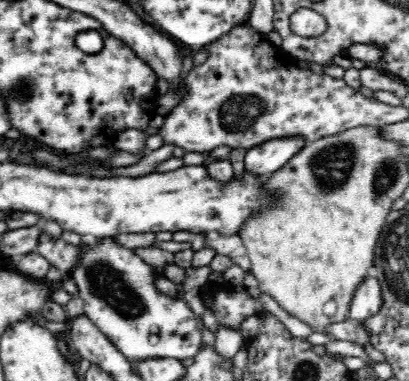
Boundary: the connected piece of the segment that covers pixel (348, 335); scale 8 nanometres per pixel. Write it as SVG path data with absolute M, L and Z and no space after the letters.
M347 319L345 321L338 321L337 323L329 324L323 331L336 339L358 343L375 364L387 362L383 353L371 347L368 331L357 320Z

